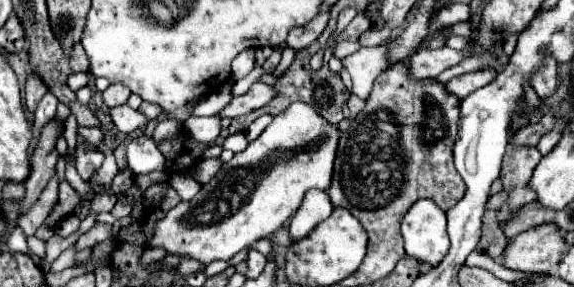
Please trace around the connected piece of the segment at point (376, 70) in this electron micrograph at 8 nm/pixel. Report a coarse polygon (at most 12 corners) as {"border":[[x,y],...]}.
{"border":[[389,45],[361,47],[343,59],[351,93],[367,101],[373,81],[391,65]]}

